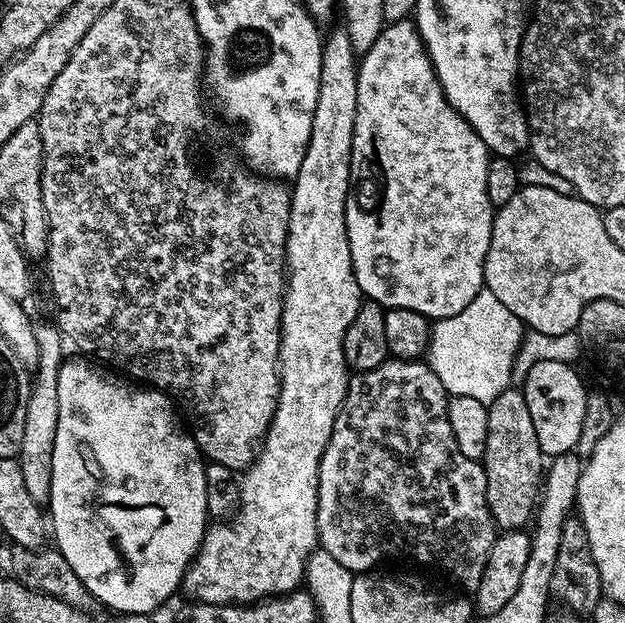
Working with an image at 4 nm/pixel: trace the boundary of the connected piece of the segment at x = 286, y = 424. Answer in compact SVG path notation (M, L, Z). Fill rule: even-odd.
M337 28L330 34L324 35L321 44L321 71L319 72L319 100L315 104L315 116L311 116L311 140L307 144L307 152L303 156L303 164L299 164L297 177L291 182L291 197L289 200L289 231L287 232L287 244L285 245L285 265L287 277L285 280L285 296L281 303L281 343L279 344L279 373L281 375L281 391L277 393L277 407L273 413L273 419L269 430L253 459L253 463L240 475L241 504L237 507L235 517L231 524L225 520L217 520L206 529L201 548L198 550L193 562L187 568L183 583L184 593L190 594L190 599L207 604L256 604L266 598L290 594L298 589L305 581L305 565L307 560L318 549L317 540L317 477L319 476L319 464L323 452L327 448L327 440L331 440L333 425L337 419L337 413L341 411L341 405L345 399L345 393L349 387L351 371L345 363L343 352L343 340L345 330L351 328L351 320L355 320L355 312L359 312L363 301L363 295L359 284L355 280L355 272L351 264L351 244L347 240L347 220L345 219L345 201L349 195L349 165L351 164L351 144L355 132L355 112L357 111L357 67L359 56L351 48L351 40L344 28Z

